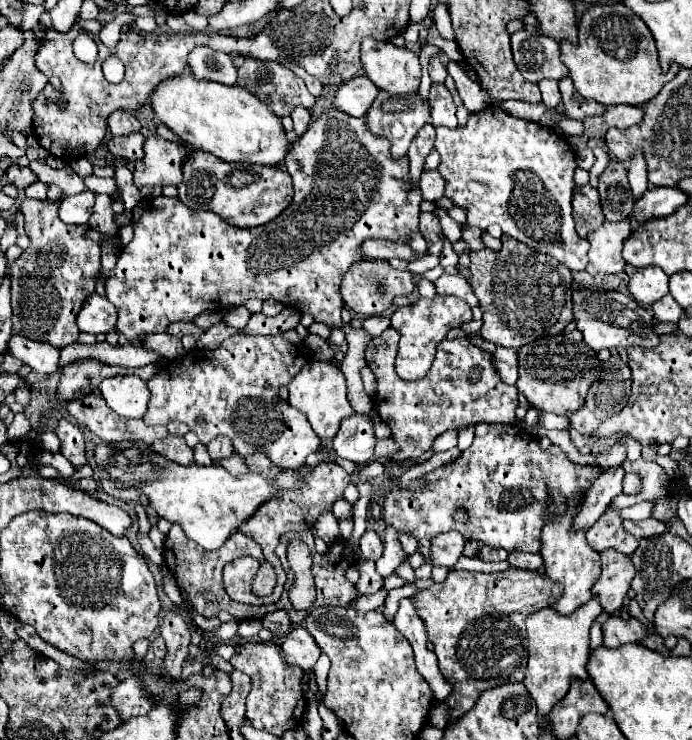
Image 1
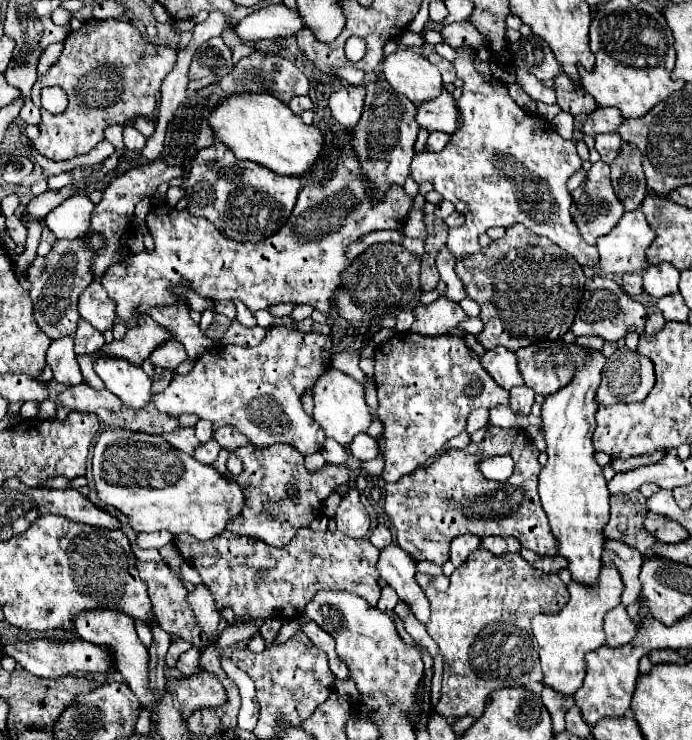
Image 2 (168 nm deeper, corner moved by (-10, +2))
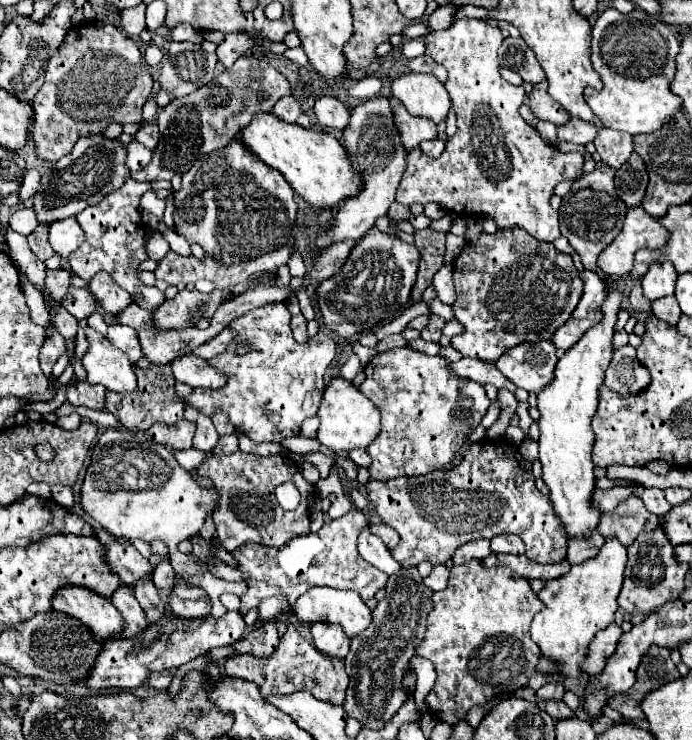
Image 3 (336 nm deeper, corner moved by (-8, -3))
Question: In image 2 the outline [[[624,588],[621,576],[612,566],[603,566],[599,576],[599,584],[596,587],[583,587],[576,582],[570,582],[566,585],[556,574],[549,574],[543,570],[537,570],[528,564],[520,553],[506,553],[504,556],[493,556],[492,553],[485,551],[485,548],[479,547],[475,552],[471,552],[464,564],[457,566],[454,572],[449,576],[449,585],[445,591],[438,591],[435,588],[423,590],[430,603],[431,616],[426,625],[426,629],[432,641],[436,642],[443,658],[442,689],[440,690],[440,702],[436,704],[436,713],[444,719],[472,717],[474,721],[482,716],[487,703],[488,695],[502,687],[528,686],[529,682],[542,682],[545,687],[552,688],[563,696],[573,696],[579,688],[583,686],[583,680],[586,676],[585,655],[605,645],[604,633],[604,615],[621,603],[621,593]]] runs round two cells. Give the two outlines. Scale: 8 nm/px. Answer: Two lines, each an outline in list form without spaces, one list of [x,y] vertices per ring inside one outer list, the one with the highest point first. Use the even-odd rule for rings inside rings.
[[[479,547],[471,552],[464,564],[455,567],[445,591],[427,588],[423,592],[431,609],[426,629],[432,641],[436,642],[439,653],[444,656],[440,702],[435,707],[437,714],[444,719],[451,716],[457,719],[472,717],[475,721],[484,713],[488,695],[492,691],[502,687],[526,687],[529,682],[542,682],[539,647],[533,636],[531,621],[537,615],[556,614],[567,604],[569,590],[559,576],[537,570],[520,553],[493,556],[485,548]]]
[[[603,566],[596,587],[583,587],[572,581],[567,588],[569,599],[564,608],[556,614],[534,616],[531,628],[539,647],[542,684],[560,695],[573,696],[583,686],[586,676],[585,655],[606,643],[604,615],[621,603],[624,584],[616,568]]]

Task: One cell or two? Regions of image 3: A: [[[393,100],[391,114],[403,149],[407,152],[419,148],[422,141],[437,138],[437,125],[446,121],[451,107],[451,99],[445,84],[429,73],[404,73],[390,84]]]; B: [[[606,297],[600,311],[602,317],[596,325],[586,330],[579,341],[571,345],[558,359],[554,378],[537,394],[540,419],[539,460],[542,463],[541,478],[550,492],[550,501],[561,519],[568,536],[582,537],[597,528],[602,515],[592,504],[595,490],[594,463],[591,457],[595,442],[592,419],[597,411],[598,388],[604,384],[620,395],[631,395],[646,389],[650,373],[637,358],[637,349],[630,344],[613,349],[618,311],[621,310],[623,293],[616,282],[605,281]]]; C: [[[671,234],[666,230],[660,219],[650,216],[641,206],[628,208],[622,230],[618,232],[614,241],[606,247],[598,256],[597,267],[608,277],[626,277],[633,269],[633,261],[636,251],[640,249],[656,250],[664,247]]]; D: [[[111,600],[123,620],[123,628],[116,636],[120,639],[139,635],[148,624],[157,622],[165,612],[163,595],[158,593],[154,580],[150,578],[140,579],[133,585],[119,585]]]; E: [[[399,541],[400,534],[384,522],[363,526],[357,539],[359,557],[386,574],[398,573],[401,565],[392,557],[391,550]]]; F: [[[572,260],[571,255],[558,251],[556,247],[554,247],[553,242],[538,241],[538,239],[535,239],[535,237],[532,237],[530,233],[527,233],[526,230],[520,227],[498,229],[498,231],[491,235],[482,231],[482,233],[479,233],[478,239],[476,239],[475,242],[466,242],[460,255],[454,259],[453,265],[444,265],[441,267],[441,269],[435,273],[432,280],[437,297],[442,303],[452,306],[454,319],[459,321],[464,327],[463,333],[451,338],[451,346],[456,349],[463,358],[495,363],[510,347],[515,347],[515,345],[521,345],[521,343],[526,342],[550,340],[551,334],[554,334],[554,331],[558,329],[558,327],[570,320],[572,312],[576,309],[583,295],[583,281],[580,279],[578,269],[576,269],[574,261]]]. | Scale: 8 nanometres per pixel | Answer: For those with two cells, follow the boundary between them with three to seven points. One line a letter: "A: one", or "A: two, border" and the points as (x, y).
A: two, border (393, 99), (399, 100), (411, 115), (429, 120), (436, 126)
B: two, border (615, 349), (604, 371), (604, 383)
C: one
D: two, border (132, 585), (135, 598), (144, 610), (146, 620), (149, 623)
E: two, border (369, 526), (369, 530), (390, 550)
F: two, border (453, 265), (452, 281), (456, 298), (452, 305)

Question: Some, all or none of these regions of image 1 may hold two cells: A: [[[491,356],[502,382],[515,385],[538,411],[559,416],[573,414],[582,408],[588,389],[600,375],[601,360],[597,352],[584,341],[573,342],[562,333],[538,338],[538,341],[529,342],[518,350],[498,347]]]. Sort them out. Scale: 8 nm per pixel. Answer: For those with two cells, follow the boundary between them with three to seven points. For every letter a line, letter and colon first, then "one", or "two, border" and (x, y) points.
A: two, border (517, 350), (518, 375), (515, 384)

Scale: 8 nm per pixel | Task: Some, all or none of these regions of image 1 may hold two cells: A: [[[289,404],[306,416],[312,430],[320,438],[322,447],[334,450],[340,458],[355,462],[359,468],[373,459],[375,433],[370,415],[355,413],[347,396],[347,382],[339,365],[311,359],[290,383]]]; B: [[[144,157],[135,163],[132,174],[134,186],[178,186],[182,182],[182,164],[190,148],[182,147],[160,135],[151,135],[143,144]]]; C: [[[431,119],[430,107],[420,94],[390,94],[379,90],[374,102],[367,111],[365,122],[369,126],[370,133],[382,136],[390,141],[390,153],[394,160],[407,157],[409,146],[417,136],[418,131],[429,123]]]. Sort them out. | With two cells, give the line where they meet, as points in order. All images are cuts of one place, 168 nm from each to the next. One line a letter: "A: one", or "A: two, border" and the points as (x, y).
A: two, border (354, 413), (350, 414), (340, 424), (329, 447)
B: one
C: one

